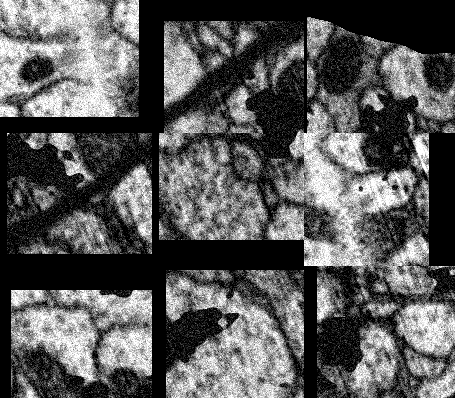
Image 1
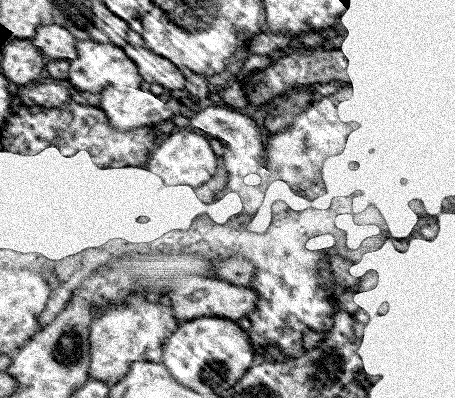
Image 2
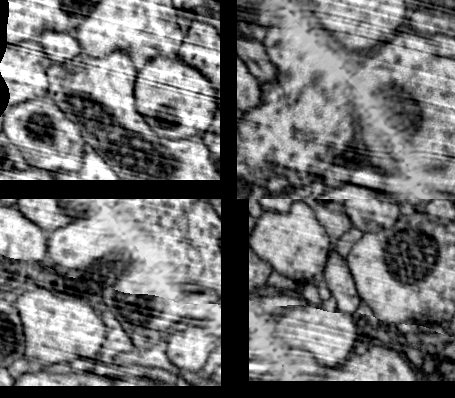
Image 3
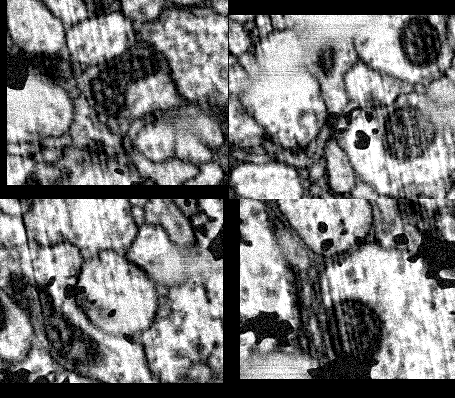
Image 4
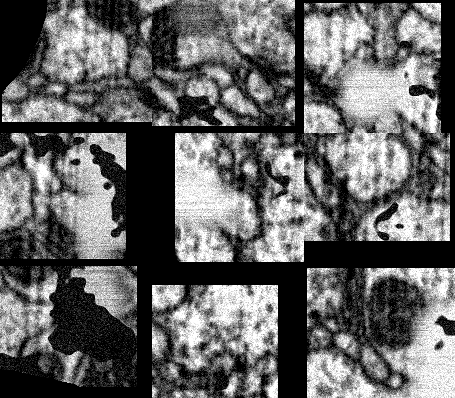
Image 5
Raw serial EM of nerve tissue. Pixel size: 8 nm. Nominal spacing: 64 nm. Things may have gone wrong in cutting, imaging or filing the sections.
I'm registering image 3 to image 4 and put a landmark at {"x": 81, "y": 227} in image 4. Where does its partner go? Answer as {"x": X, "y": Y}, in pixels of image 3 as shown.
{"x": 129, "y": 35}

